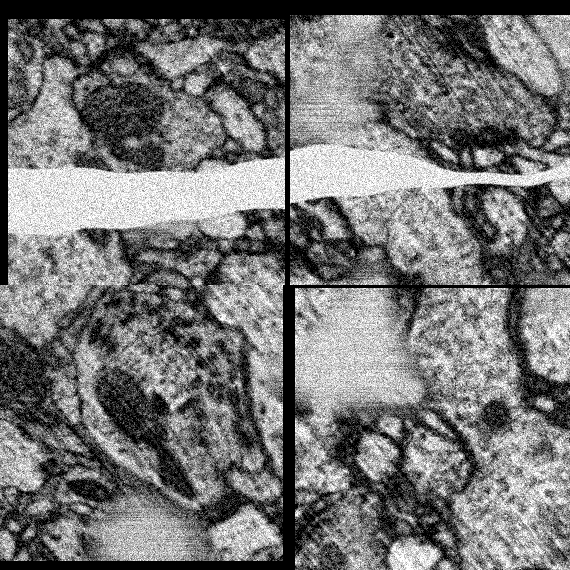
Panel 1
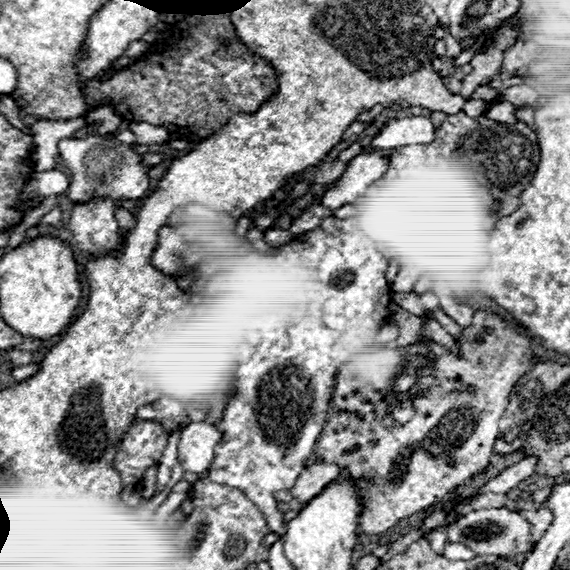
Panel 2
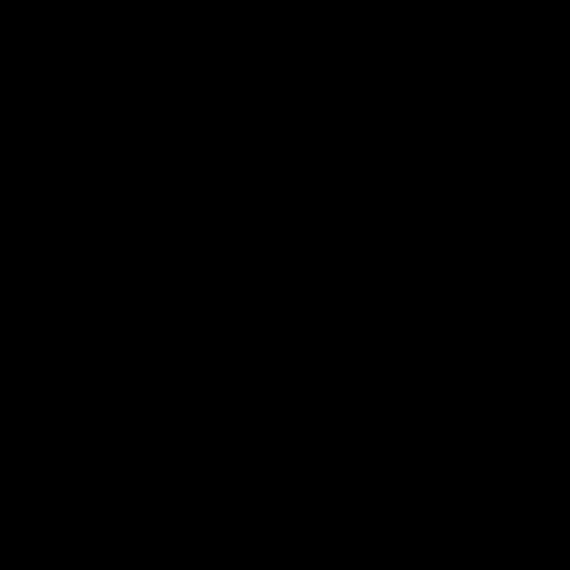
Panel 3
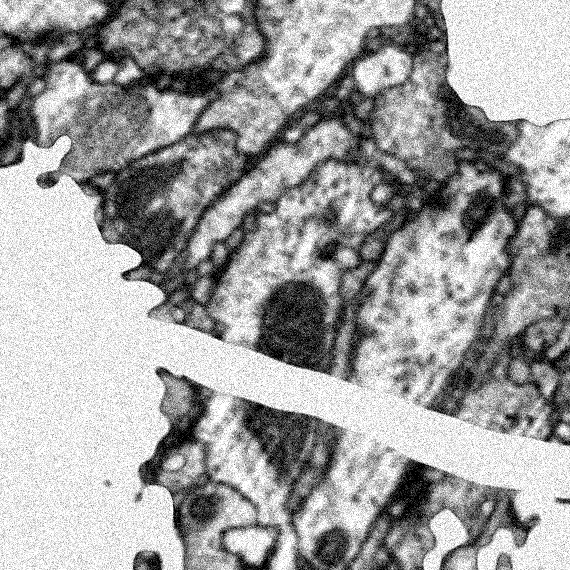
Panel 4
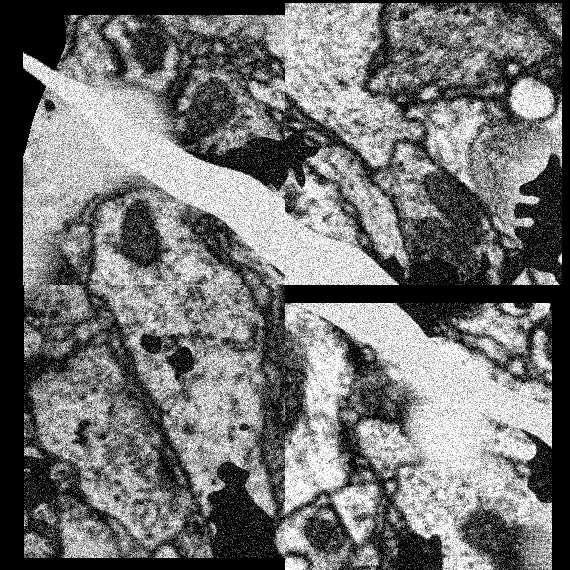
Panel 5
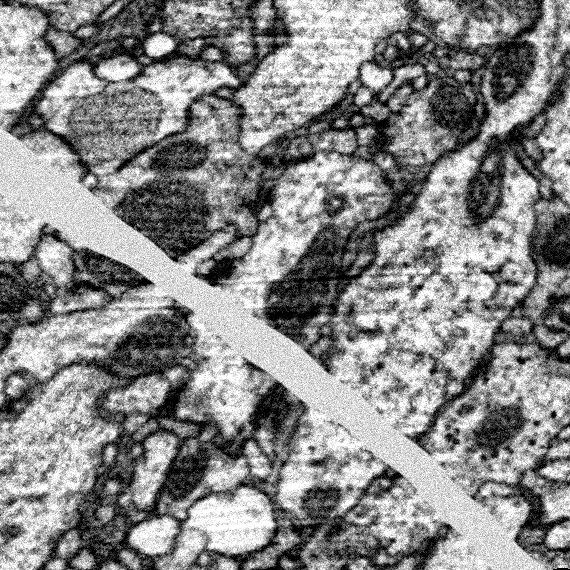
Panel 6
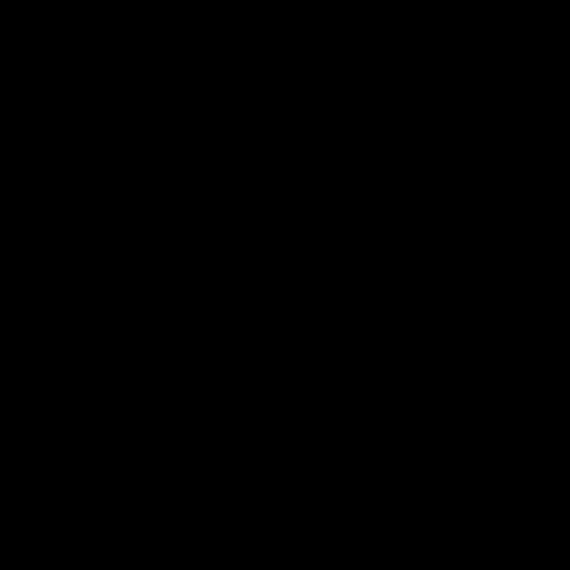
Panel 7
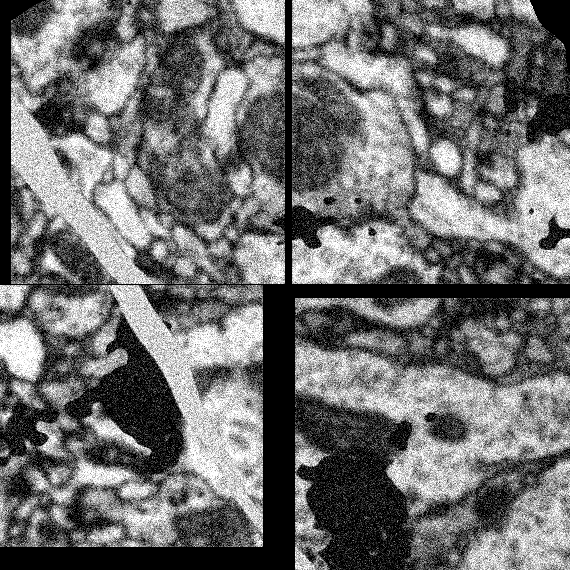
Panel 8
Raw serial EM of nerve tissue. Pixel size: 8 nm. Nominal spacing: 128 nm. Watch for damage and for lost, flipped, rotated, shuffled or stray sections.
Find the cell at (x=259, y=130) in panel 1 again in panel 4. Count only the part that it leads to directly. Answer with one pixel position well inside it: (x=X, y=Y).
(x=283, y=167)

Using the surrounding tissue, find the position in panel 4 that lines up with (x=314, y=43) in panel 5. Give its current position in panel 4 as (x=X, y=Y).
(x=319, y=10)

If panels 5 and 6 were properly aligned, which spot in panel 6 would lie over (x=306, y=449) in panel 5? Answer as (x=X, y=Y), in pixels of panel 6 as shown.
(x=221, y=405)

